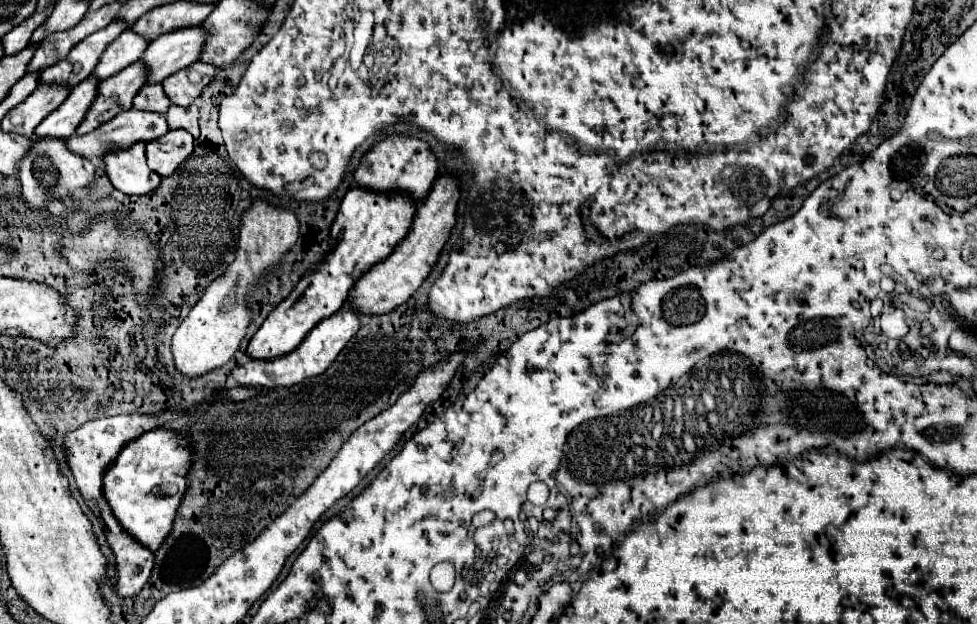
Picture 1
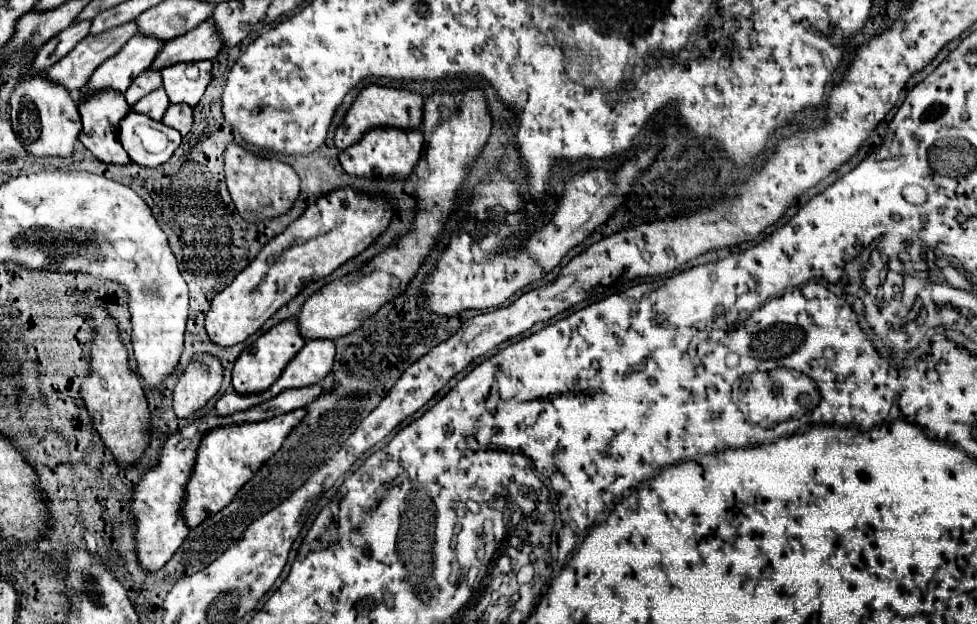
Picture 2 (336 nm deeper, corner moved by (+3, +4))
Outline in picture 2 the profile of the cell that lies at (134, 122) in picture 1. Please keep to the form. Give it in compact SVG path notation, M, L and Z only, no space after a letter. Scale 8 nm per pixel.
M157 88L155 92L151 92L151 94L147 94L145 98L141 98L141 100L133 106L133 110L139 112L139 114L149 116L151 120L161 120L163 114L165 114L165 110L169 108L169 104L171 104L171 102L169 102L165 90L163 90L163 88Z

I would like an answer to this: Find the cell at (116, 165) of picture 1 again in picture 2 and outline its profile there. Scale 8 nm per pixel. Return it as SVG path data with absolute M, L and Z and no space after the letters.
M113 90L93 94L91 98L79 102L79 114L83 120L83 132L81 132L79 140L97 160L101 160L105 164L119 164L119 166L131 164L131 160L129 160L127 152L123 150L119 136L117 136L119 122L125 118L125 114L129 114L129 104L125 104L123 94L117 94Z

